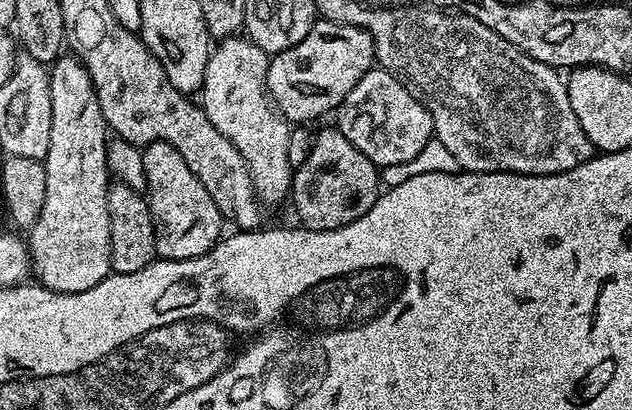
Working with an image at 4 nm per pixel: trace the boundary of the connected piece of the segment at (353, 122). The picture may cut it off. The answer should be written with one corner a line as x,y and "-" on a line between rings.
368,71
355,85
355,89
347,93
347,97
335,112
335,118
335,127
347,137
351,145
359,149
359,153
363,153
379,169
411,161
422,151
423,145
427,145
427,141
434,138
431,113
427,113
427,109
418,99
411,97
411,93
407,93
407,89
390,71

